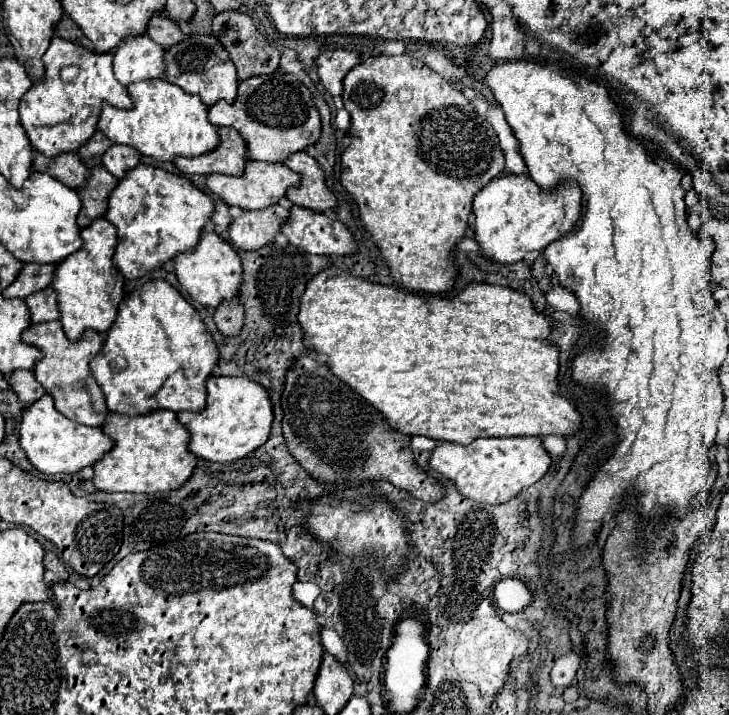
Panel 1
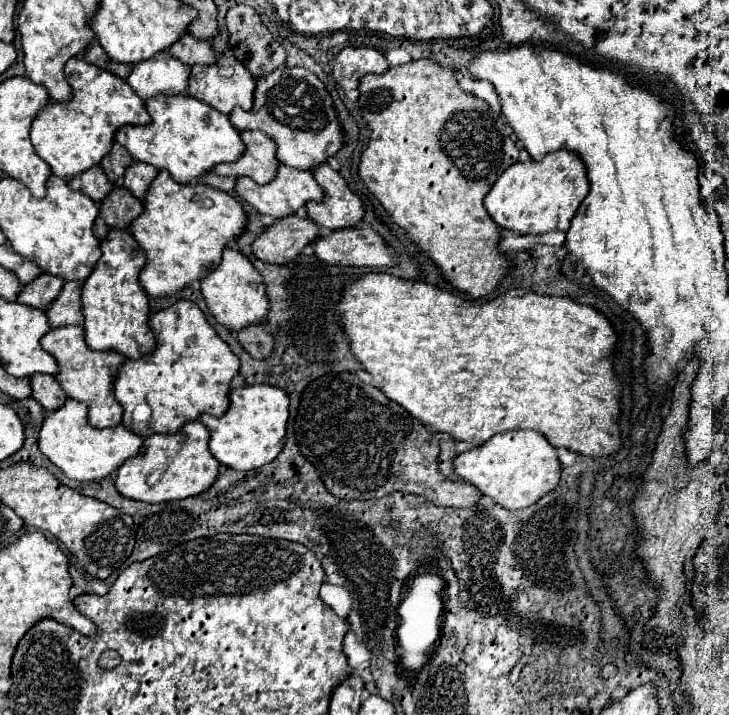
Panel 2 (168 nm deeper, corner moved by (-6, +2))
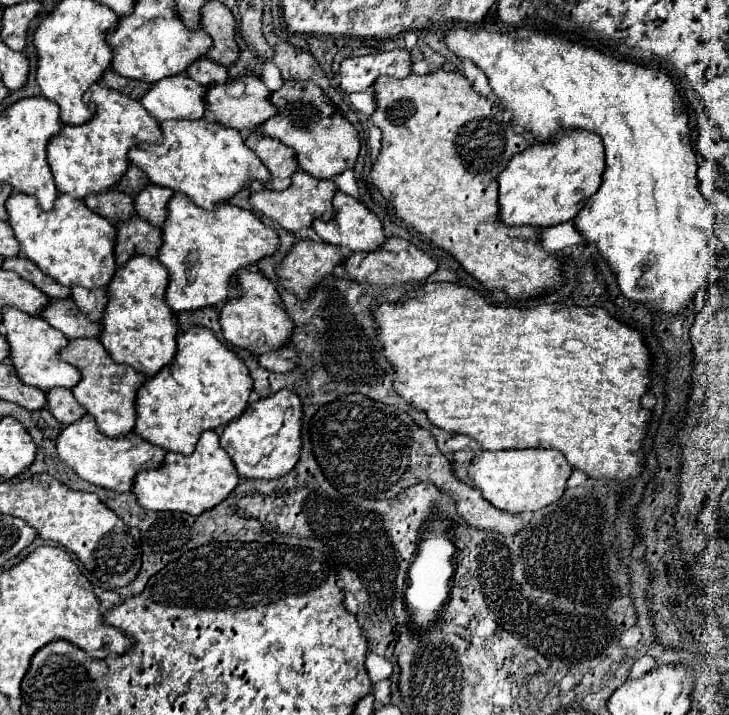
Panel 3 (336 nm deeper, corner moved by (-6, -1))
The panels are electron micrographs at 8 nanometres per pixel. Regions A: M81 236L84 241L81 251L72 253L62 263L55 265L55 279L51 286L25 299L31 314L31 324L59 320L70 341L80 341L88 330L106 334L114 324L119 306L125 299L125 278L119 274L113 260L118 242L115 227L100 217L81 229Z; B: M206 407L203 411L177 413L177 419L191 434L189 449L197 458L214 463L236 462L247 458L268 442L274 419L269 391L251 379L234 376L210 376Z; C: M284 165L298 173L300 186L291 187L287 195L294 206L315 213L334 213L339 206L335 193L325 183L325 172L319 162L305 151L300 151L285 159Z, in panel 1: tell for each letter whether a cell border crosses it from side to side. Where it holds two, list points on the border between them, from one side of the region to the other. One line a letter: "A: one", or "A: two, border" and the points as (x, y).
A: two, border (51, 286), (57, 296), (59, 320)
B: one
C: one

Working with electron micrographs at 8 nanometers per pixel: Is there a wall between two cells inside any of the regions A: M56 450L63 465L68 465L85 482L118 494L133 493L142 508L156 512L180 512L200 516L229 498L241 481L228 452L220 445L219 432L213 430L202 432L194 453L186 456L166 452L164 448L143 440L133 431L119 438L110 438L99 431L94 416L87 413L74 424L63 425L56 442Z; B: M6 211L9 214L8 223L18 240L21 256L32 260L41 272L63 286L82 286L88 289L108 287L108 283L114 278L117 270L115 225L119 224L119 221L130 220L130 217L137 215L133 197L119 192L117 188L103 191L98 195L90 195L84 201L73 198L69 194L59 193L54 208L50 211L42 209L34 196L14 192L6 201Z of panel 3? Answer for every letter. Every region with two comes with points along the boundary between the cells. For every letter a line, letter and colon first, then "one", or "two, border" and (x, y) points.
A: two, border (167, 452), (159, 467), (140, 471), (134, 477), (132, 492)
B: two, border (83, 203), (93, 211), (105, 216), (114, 225)

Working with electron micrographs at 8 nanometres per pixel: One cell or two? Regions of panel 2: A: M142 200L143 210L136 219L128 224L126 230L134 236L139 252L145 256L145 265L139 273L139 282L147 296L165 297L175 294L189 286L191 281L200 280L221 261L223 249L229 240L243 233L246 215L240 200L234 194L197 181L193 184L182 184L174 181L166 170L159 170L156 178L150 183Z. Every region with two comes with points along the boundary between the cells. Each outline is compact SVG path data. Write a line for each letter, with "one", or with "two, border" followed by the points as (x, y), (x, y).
A: one

